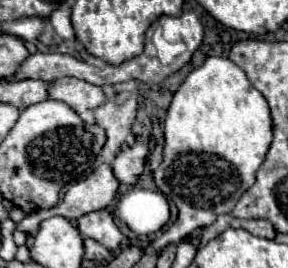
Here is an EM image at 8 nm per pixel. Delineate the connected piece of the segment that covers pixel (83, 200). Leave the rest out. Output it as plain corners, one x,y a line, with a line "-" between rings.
103,163
84,178
73,182
61,203
57,203
52,209
40,210
26,216
17,224
16,230
34,232
38,230
38,224
49,217
63,215
73,221
89,211
105,209
117,197
117,187
119,181
113,175
113,169

